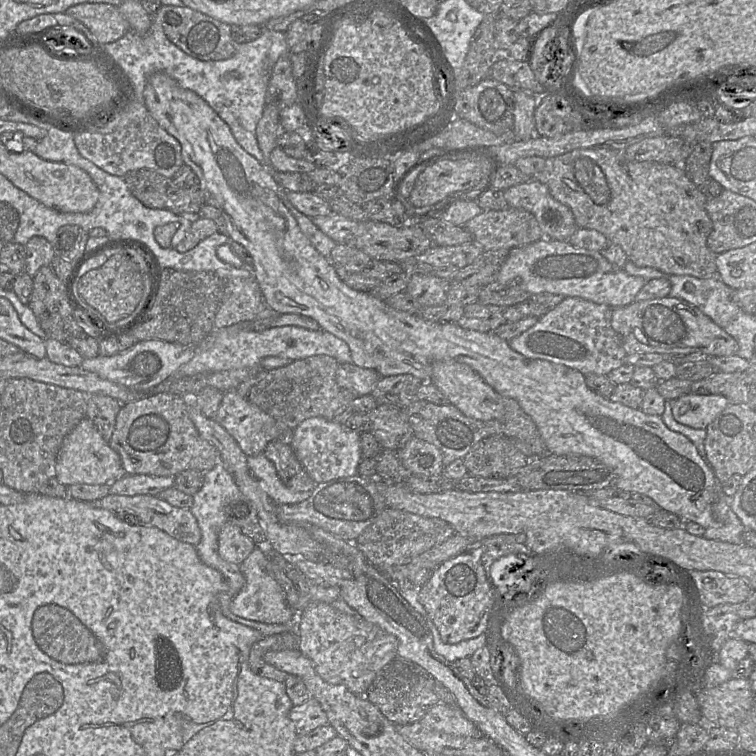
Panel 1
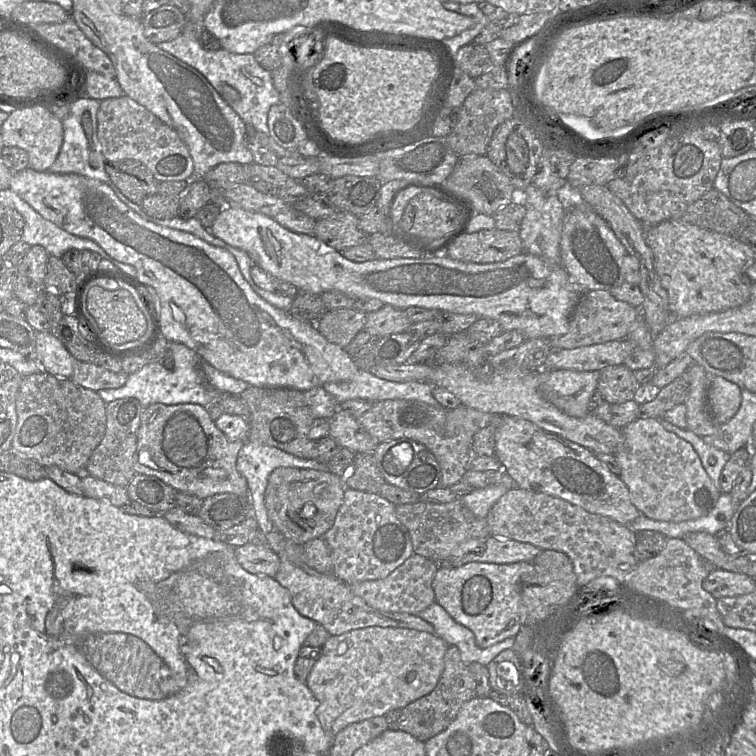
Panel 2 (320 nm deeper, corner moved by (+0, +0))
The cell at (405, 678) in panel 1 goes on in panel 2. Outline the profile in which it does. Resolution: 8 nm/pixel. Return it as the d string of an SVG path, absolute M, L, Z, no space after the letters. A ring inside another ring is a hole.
M449 645L444 656L444 671L435 689L403 708L386 713L384 717L388 728L407 732L425 742L444 731L456 718L463 704L476 697L475 686L475 679L467 664L462 661L458 647Z

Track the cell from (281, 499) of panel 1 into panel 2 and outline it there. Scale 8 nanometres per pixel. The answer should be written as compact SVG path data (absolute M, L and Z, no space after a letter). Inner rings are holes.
M246 440L238 452L236 468L238 472L246 479L249 495L252 499L252 515L258 523L259 529L265 535L274 530L270 521L267 509L265 507L265 490L267 487L269 475L277 468L292 467L300 469L314 469L319 471L328 471L327 463L321 463L316 459L303 459L292 454L284 452L278 448L263 445L254 441Z

